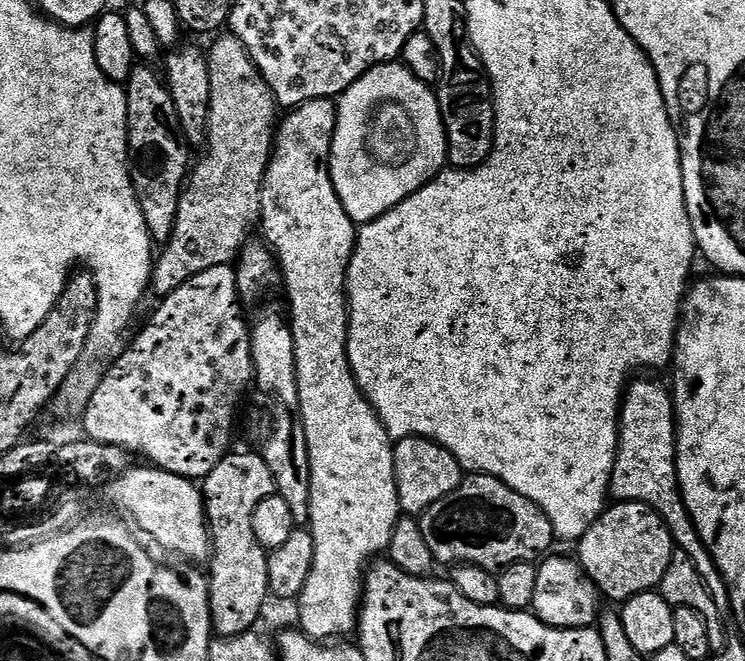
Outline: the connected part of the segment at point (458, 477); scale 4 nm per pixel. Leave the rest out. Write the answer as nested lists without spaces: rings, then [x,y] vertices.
[[[407,436],[394,444],[394,474],[398,486],[398,502],[401,513],[405,516],[419,517],[434,502],[446,498],[464,479],[466,473],[460,464],[440,444],[424,436]]]

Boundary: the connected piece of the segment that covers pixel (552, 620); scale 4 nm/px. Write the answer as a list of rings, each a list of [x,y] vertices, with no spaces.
[[[549,555],[539,561],[531,611],[552,628],[590,628],[597,623],[602,611],[602,597],[592,579],[585,574],[579,559]]]

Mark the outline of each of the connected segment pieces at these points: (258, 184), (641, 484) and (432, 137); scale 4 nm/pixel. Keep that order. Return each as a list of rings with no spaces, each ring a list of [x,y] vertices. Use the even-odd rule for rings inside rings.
[[[224,34],[212,44],[212,49],[207,49],[208,69],[210,70],[210,118],[208,119],[208,131],[206,133],[206,147],[203,149],[204,157],[200,161],[195,161],[194,167],[191,169],[190,175],[184,185],[183,192],[180,193],[180,201],[178,202],[178,218],[174,222],[174,230],[170,234],[167,244],[163,245],[164,252],[155,257],[154,267],[152,269],[152,278],[150,288],[153,293],[157,292],[157,297],[163,298],[169,296],[174,290],[178,290],[178,286],[182,286],[186,282],[190,282],[190,278],[194,278],[198,274],[202,274],[202,270],[210,270],[210,266],[222,266],[223,264],[232,264],[237,259],[240,249],[249,243],[250,236],[248,231],[252,227],[257,227],[260,220],[260,195],[262,194],[262,186],[264,185],[264,175],[268,169],[268,164],[272,160],[272,150],[274,147],[274,137],[278,127],[278,105],[276,96],[270,90],[268,83],[262,78],[262,74],[256,68],[256,64],[250,58],[250,54],[246,50],[246,46],[242,46],[242,42],[238,37],[231,34]]]
[[[633,379],[627,385],[620,409],[620,434],[616,449],[616,461],[612,467],[612,479],[610,481],[610,496],[613,501],[627,502],[630,504],[645,504],[650,506],[668,525],[672,532],[672,539],[679,551],[685,552],[694,562],[710,598],[714,598],[714,606],[718,606],[721,614],[729,611],[728,585],[716,569],[700,535],[696,533],[696,527],[692,519],[688,517],[688,508],[684,504],[684,498],[680,494],[680,480],[676,477],[676,421],[674,419],[674,397],[667,387],[664,388],[656,380]]]
[[[403,63],[380,64],[370,69],[339,97],[330,167],[334,190],[353,224],[363,226],[386,214],[445,171],[447,164],[446,130],[435,91],[414,78]]]

